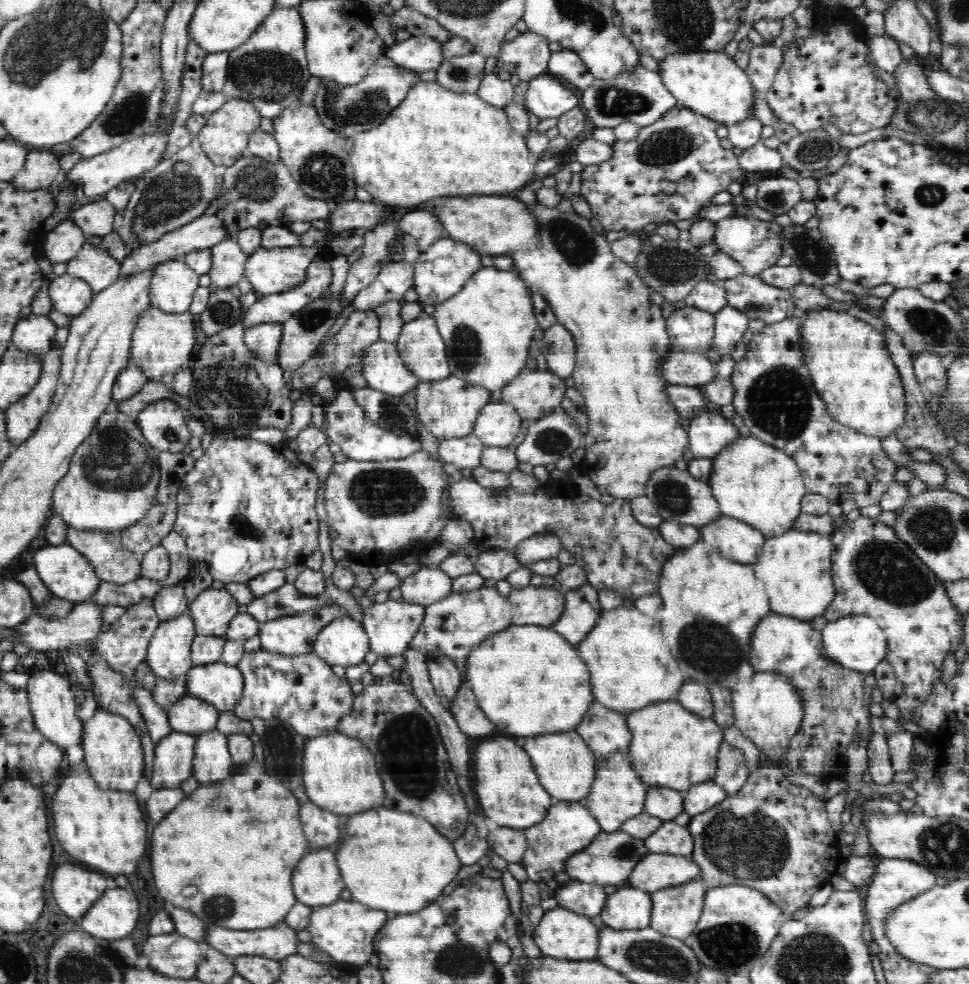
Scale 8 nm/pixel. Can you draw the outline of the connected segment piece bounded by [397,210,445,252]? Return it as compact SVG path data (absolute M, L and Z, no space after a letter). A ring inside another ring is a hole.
M426 210L409 211L408 214L400 214L397 222L400 230L410 234L419 244L419 250L424 252L432 242L444 237L442 222L434 213Z

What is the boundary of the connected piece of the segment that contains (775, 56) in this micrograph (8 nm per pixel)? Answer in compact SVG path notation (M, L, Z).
M779 44L755 46L750 50L750 59L745 70L755 90L764 94L774 82L776 73L783 63L783 52Z

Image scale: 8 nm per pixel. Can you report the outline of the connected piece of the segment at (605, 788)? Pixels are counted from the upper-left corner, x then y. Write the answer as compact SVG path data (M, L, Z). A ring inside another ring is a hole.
M615 753L608 757L596 758L596 774L588 796L581 803L600 823L603 832L616 832L624 822L643 814L648 785L642 782L636 769L633 768L628 753Z

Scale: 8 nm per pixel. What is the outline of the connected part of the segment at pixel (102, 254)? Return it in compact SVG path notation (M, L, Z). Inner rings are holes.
M86 242L76 258L67 262L67 273L87 282L95 294L117 281L120 264L102 244L94 246Z

